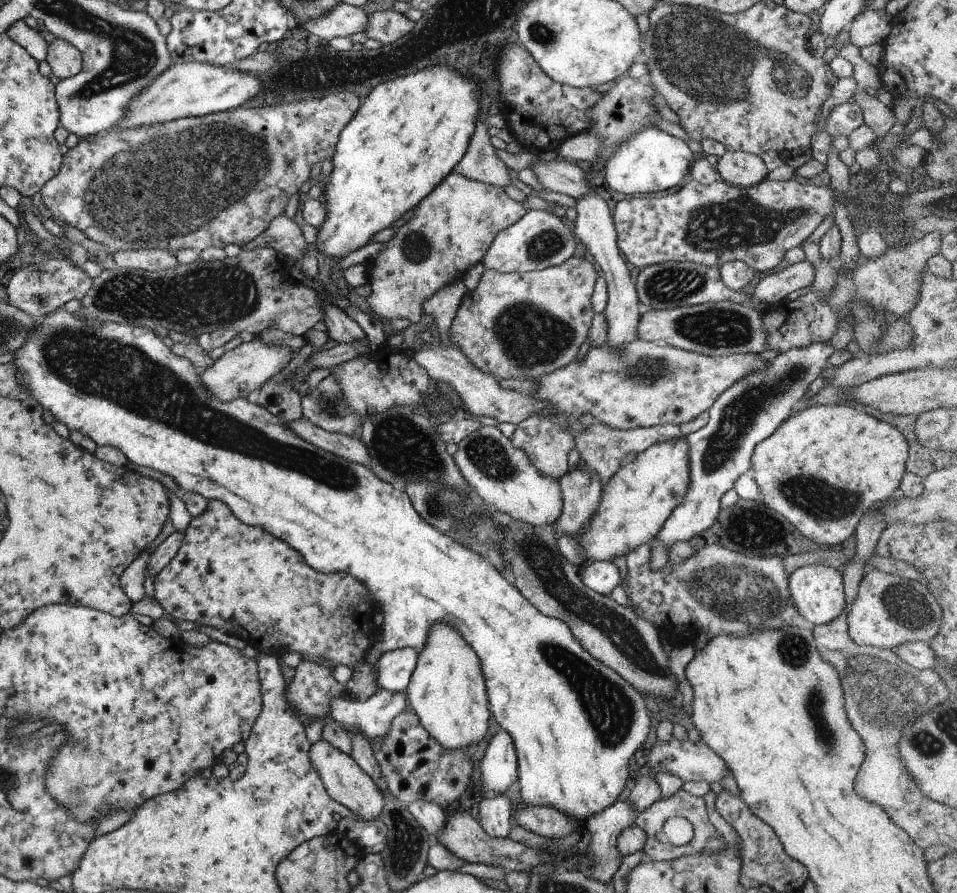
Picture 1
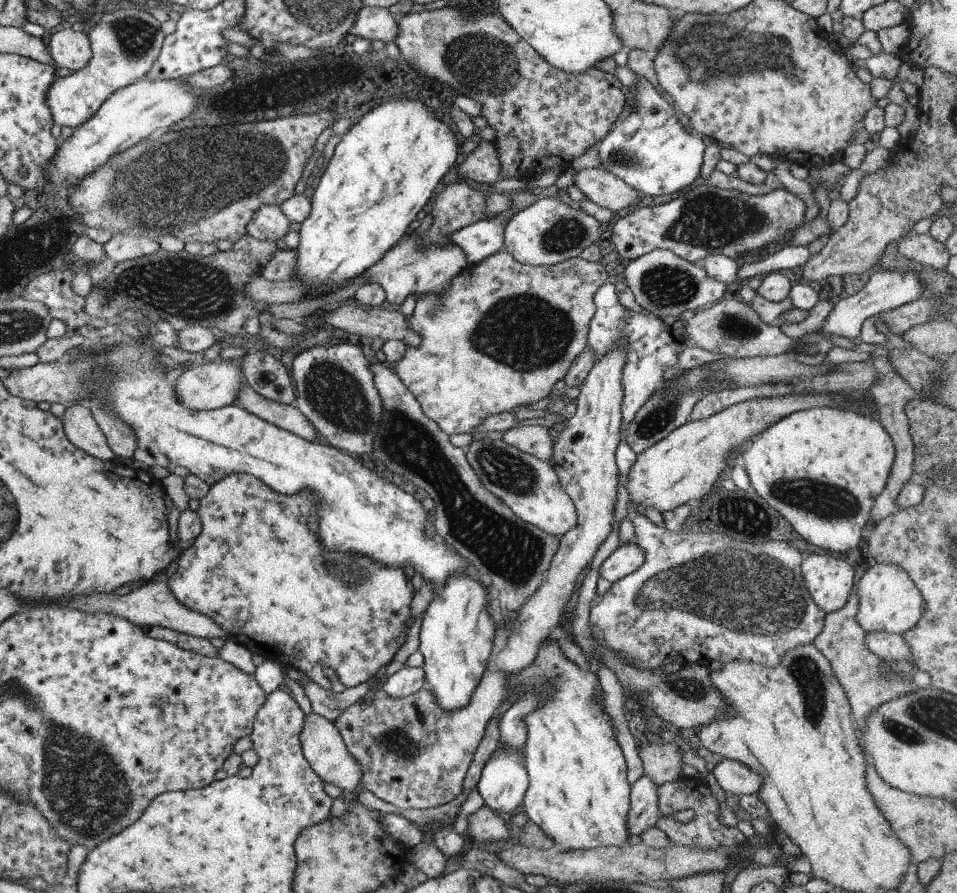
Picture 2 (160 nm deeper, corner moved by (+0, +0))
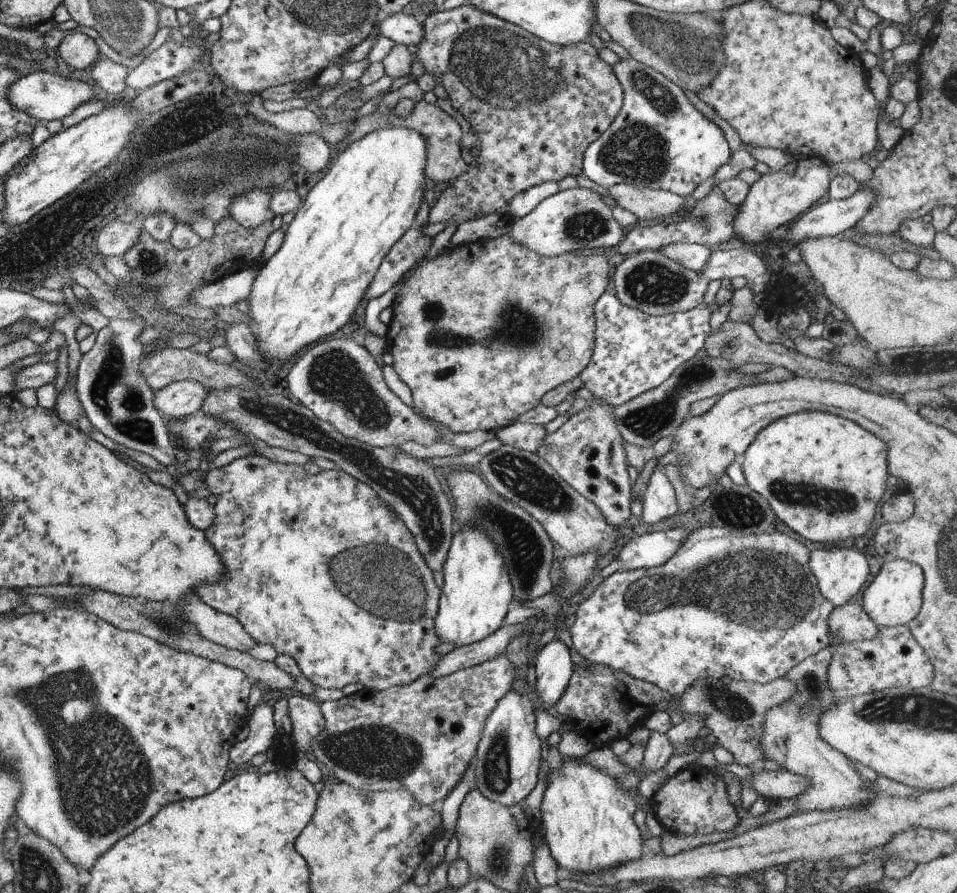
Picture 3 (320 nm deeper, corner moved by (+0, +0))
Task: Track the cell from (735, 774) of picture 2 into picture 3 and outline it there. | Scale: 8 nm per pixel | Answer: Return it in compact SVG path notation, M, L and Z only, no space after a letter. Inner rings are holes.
M758 767L752 768L752 771L750 780L752 788L758 796L769 800L799 796L809 786L807 778L799 778L797 774L789 771L760 772Z

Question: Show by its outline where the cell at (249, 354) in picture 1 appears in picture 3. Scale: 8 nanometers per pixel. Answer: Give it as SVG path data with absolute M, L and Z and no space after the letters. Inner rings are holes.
M175 381L155 391L152 407L169 419L183 419L200 410L209 388L201 383Z

